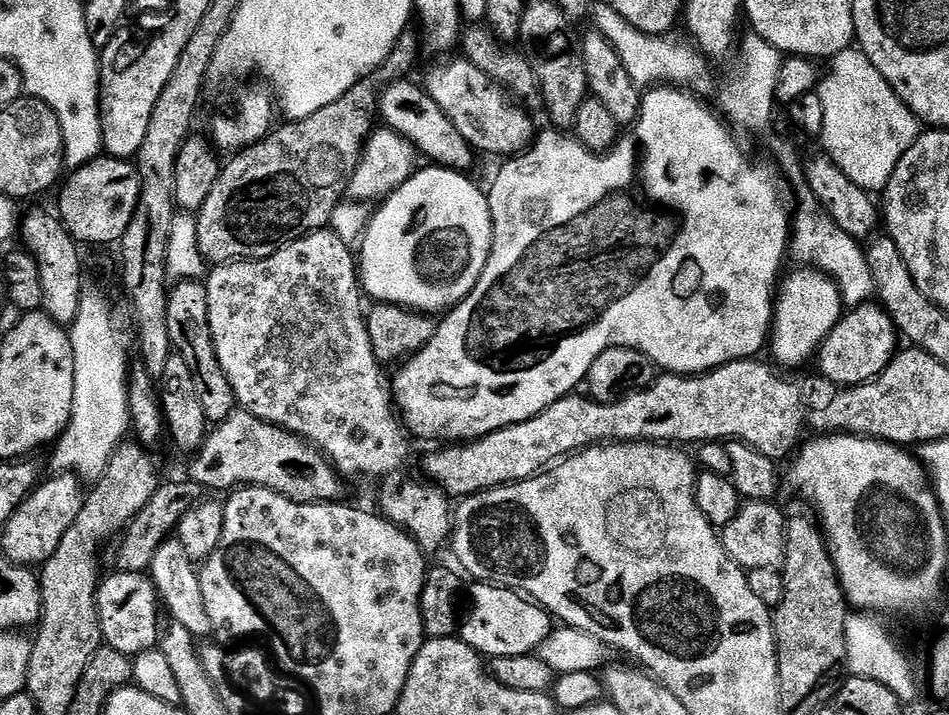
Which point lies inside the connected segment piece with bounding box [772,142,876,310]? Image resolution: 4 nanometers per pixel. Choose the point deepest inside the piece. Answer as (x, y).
(817, 242)

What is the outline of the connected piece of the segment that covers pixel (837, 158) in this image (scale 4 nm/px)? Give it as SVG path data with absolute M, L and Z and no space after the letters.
M859 47L842 50L831 57L829 64L832 65L821 75L818 89L823 109L818 143L824 147L823 155L829 156L850 182L873 194L883 193L890 174L902 162L902 154L920 136L921 122Z

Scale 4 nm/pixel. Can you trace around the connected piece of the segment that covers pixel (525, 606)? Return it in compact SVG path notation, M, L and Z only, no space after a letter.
M476 582L472 588L472 609L468 617L463 617L462 627L459 629L459 639L465 640L467 644L485 658L497 656L530 656L544 643L544 639L554 630L553 617L545 608L541 608L535 600L527 595L521 594L514 588L501 588L499 584L487 582Z

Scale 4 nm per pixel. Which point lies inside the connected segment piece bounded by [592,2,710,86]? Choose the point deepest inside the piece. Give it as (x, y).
(654, 60)

